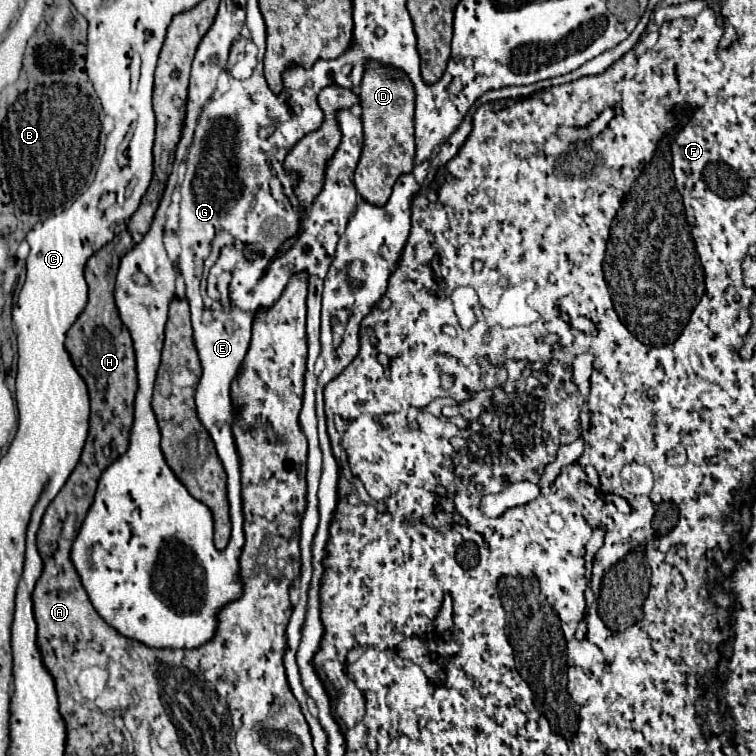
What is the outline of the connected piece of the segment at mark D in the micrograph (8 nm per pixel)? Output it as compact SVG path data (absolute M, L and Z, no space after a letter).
M369 62L363 70L363 80L359 86L359 106L363 110L361 120L365 130L365 142L359 166L355 170L355 188L365 202L373 206L383 206L389 200L391 188L397 182L397 178L413 170L415 160L413 84L405 72Z

